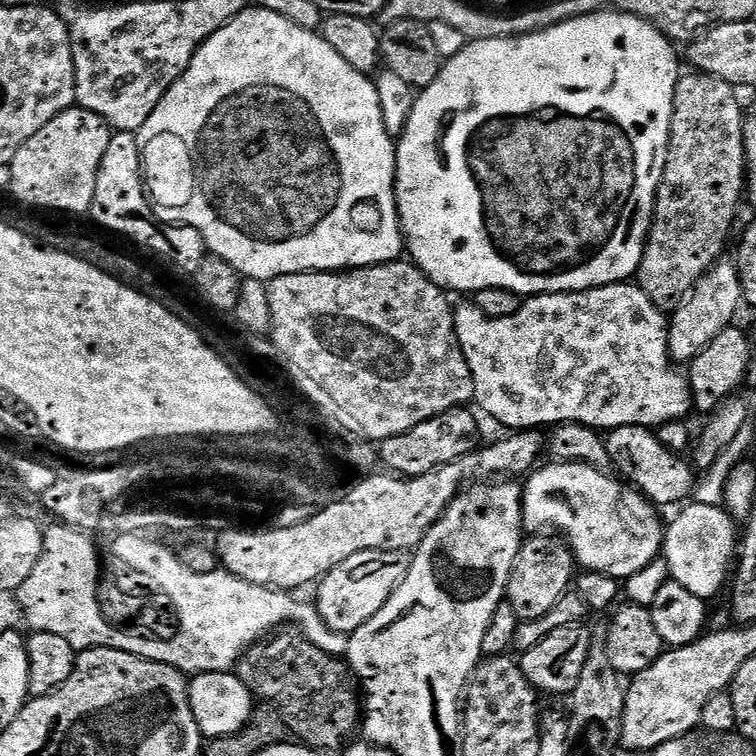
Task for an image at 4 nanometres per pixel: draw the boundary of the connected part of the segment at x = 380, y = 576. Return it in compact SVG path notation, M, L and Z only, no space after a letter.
M366 550L334 566L319 581L314 605L332 631L354 633L364 622L385 606L396 588L406 578L410 556L407 551Z

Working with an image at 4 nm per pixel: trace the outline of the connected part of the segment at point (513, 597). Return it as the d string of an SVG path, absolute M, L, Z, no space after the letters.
M544 532L529 535L514 560L505 597L519 621L538 620L548 615L571 587L577 568L572 548L562 536Z

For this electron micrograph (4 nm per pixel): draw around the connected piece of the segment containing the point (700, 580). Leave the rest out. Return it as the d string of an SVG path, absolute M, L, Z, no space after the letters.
M692 504L689 506L689 508L684 508L681 510L680 513L677 514L676 517L673 518L672 520L672 525L668 524L666 531L664 533L664 546L662 549L662 560L665 560L666 563L668 563L668 576L671 577L673 581L676 581L680 585L682 585L686 590L692 592L694 597L700 597L703 599L705 602L711 601L711 596L715 594L716 591L719 590L720 587L723 586L725 587L726 584L726 578L724 582L724 571L727 570L728 568L728 563L729 568L730 565L733 563L734 560L734 553L737 551L738 548L738 528L736 532L737 525L734 523L733 518L725 512L723 507L717 506L715 508L714 505L712 504Z

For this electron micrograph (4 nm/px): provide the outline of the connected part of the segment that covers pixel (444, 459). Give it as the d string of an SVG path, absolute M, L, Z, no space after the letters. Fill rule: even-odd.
M454 408L416 425L407 433L379 443L378 458L390 468L388 470L391 473L404 478L418 477L471 453L472 448L469 444L475 438L477 430L478 424L469 409Z

